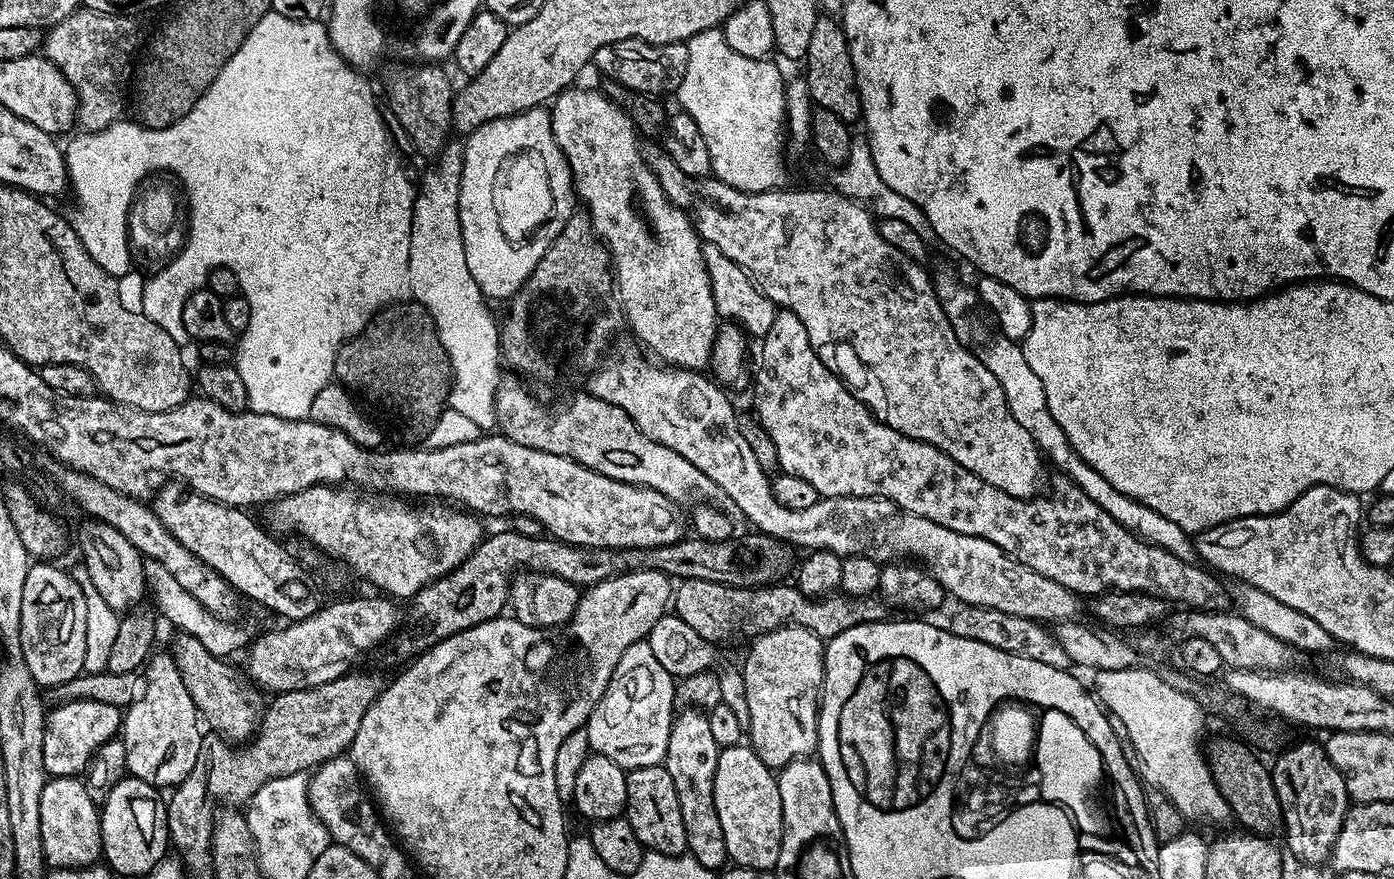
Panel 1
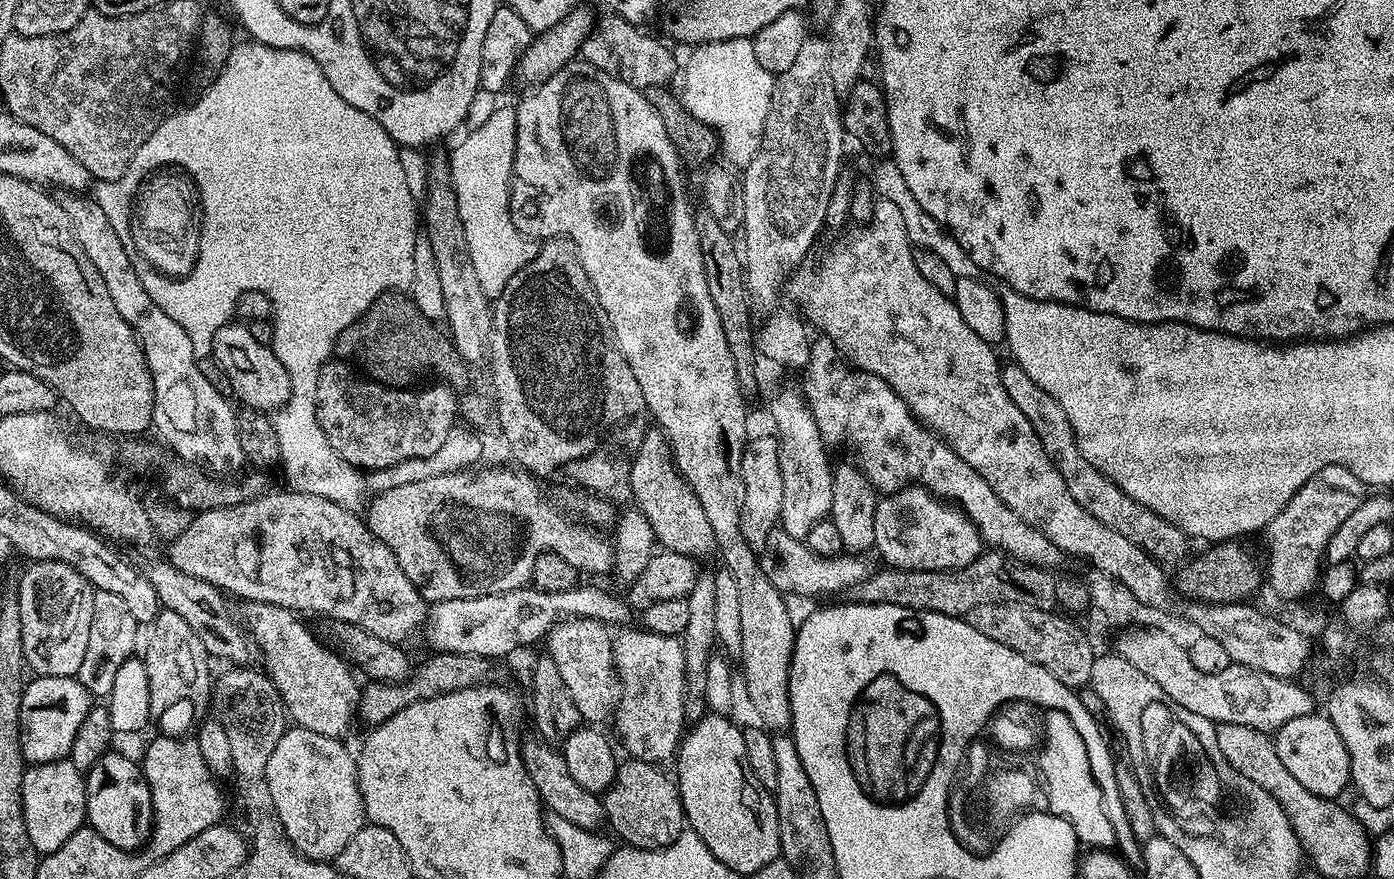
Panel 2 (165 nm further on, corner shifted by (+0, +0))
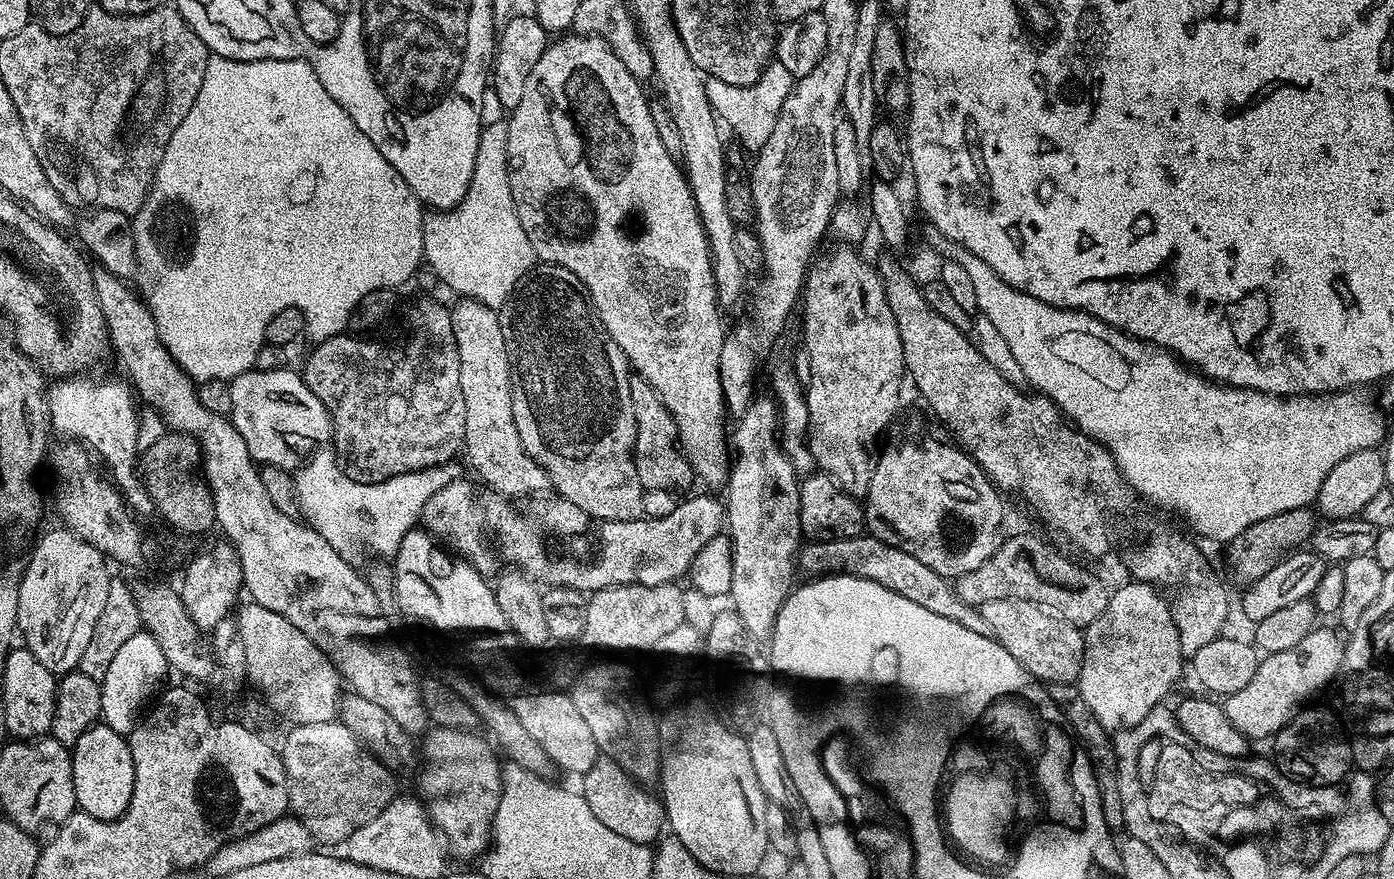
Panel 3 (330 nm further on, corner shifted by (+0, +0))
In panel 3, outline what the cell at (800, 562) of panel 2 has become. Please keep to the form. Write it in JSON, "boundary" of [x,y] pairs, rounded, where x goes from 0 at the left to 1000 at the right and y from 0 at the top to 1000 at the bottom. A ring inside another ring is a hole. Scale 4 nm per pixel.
{"boundary":[[[618,608],[613,612],[577,618],[572,628],[572,646],[573,650],[577,650],[577,656],[580,658],[615,655],[624,662],[630,662],[630,667],[636,667],[641,671],[641,676],[647,676],[647,680],[659,685],[660,694],[676,699],[676,703],[681,703],[681,708],[687,708],[687,712],[693,712],[693,717],[699,717],[699,721],[709,722],[709,713],[702,691],[690,685],[681,656],[670,653],[670,648],[667,648],[667,644],[664,644],[662,639],[659,639],[656,630],[650,630],[650,626],[644,626],[644,621],[638,621],[627,609]]]}

